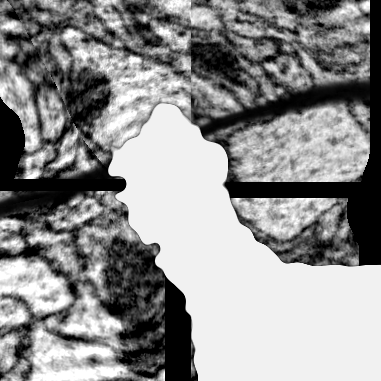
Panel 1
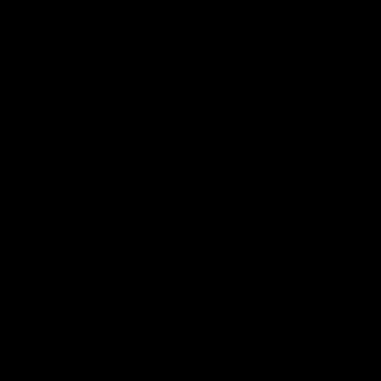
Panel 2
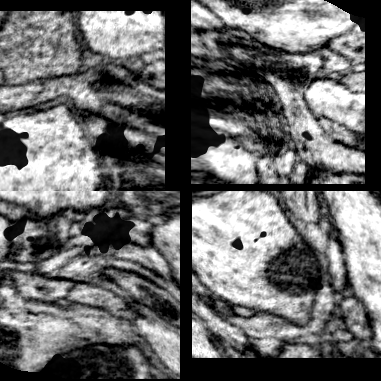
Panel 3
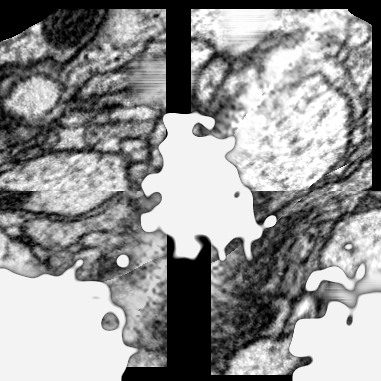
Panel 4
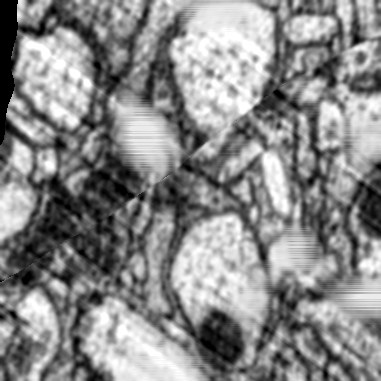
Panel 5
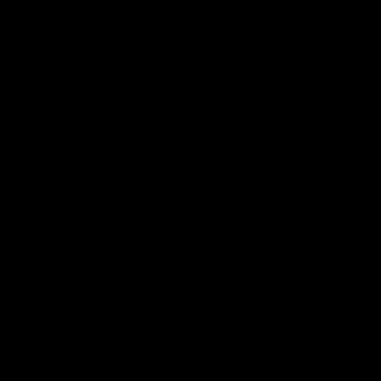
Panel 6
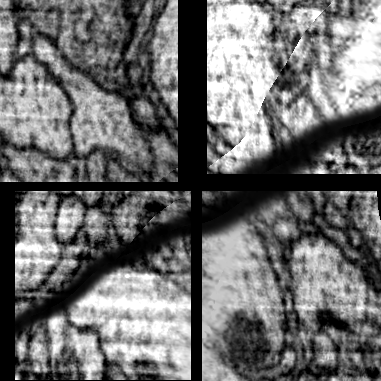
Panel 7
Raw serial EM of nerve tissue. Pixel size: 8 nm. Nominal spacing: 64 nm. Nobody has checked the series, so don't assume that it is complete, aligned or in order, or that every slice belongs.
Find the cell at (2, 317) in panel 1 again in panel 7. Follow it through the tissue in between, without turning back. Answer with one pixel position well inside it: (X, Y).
(37, 345)

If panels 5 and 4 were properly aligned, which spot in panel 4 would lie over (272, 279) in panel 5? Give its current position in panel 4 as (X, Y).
(46, 154)

